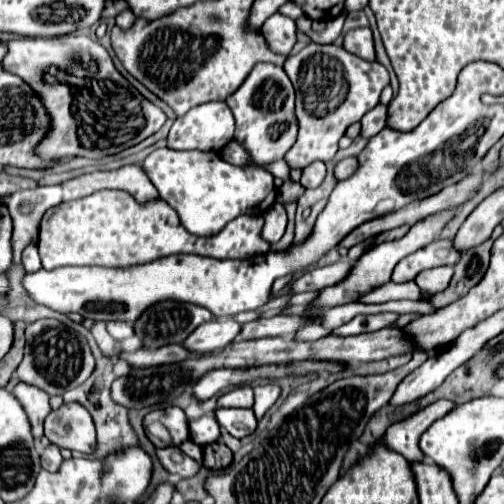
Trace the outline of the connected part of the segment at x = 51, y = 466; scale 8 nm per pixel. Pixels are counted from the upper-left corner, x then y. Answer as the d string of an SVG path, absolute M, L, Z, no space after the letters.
M50 444L50 446L44 448L44 452L42 452L42 468L44 468L44 470L56 472L56 470L60 468L62 460L64 460L64 458L60 456L60 448L58 448L58 446Z

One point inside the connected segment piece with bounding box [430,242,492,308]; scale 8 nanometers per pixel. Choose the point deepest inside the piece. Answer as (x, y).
(472, 266)

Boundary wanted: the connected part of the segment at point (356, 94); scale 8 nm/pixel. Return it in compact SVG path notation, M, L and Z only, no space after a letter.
M310 42L304 50L286 58L284 70L296 88L296 118L300 124L298 140L284 158L290 164L290 168L306 168L314 160L322 160L322 162L332 160L334 154L338 152L338 140L346 134L346 128L350 124L358 122L368 110L372 110L380 102L382 88L390 84L388 70L382 64L362 60L360 56L350 54L348 50L344 50L336 44L322 46L322 44Z

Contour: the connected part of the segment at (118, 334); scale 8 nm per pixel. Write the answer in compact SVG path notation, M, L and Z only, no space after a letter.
M108 322L108 332L116 340L126 340L134 336L134 326L128 322Z

